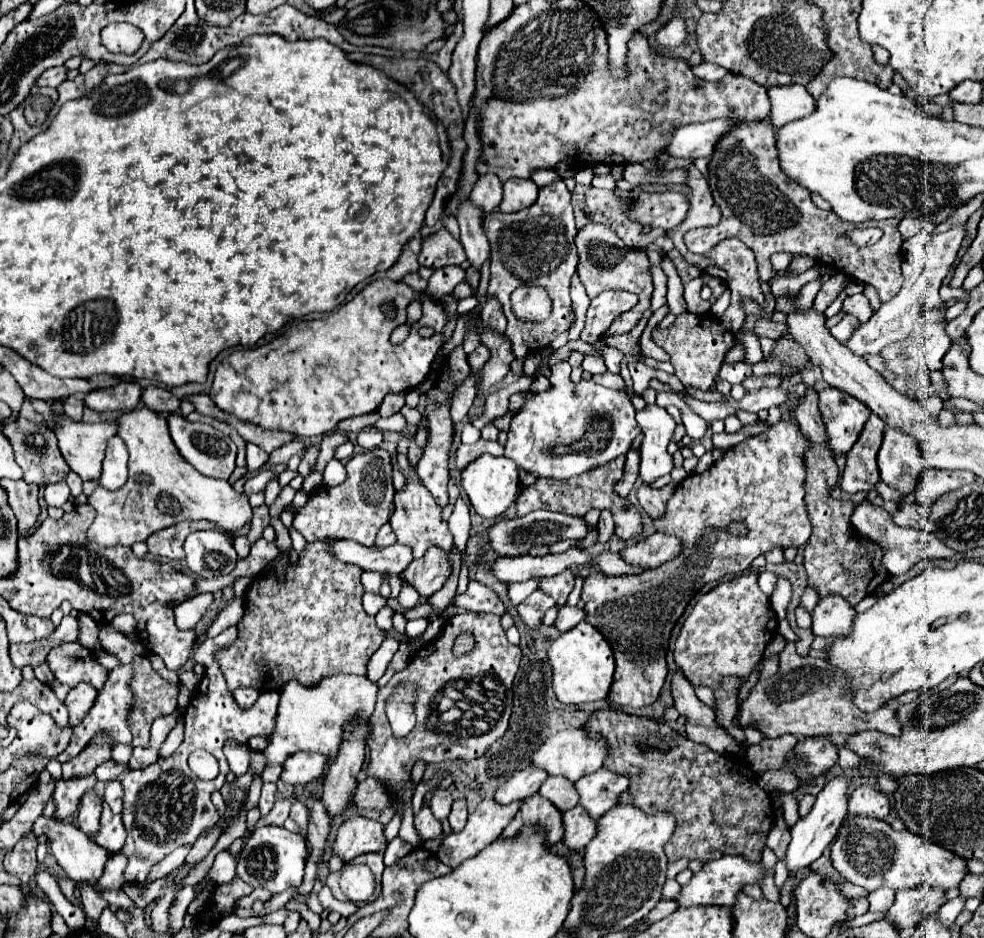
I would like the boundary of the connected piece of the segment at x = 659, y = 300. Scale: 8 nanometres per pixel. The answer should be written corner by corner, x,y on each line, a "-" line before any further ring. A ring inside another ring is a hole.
651,265
650,272
654,284
650,308
652,311
655,311
666,304
667,276
663,272
662,268
657,265

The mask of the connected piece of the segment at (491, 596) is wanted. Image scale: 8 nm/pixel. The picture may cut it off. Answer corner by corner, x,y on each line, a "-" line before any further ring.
470,580
468,590
462,596
454,598
454,606
460,606
460,608
472,610
472,612
490,612
490,614
498,614
498,616
506,614
506,606
496,596
496,592
476,580

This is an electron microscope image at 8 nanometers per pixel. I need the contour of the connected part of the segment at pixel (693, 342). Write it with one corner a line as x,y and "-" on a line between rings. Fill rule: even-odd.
684,312
676,316
674,324
666,330
654,328
652,340
656,346
664,348
670,354
670,364
674,366
674,374
682,384
692,384
700,390
710,390
720,366
724,364
724,358
728,350
734,346
734,334
722,326
722,322
712,314
692,314

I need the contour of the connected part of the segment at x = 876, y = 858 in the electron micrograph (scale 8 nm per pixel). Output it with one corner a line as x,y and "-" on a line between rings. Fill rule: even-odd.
848,814
832,842
832,866
848,882
862,886
872,892
876,888
888,886
892,890
914,888
920,884
940,886
944,890
952,888
952,882
962,882
966,874
966,860
954,852
928,842
920,834
910,830
896,832
888,822
864,816

